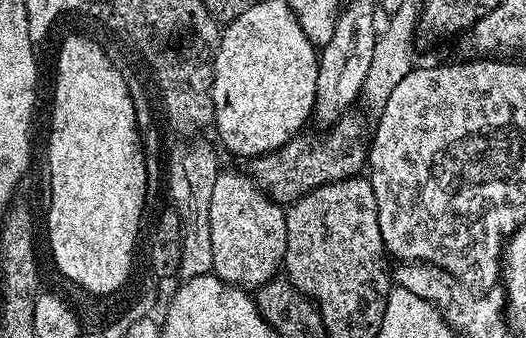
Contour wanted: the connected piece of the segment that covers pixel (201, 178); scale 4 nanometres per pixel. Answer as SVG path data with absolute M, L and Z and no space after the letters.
M196 137L189 147L176 151L166 163L166 191L172 194L171 206L180 215L182 225L182 261L178 272L181 280L209 274L214 261L214 249L210 249L210 196L214 194L214 181L222 170L212 147L206 140Z

